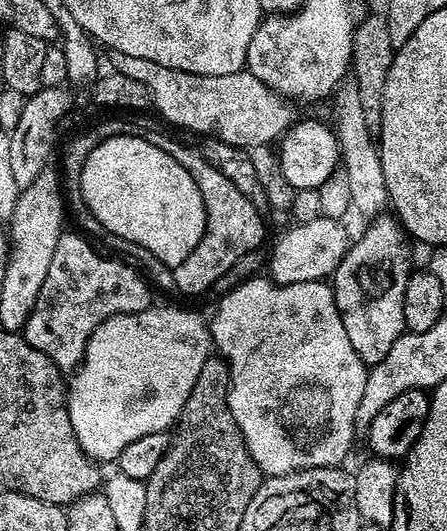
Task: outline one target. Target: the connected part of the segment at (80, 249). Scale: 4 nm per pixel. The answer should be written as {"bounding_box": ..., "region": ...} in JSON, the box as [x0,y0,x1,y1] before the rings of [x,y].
{"bounding_box":[23,232,154,371],"region":[[[62,232],[59,243],[55,243],[55,256],[51,259],[47,279],[43,279],[39,299],[35,299],[35,307],[23,330],[27,343],[31,343],[31,347],[35,347],[35,351],[43,351],[43,355],[50,357],[56,363],[57,368],[62,371],[76,370],[77,366],[84,361],[85,344],[89,342],[89,336],[107,318],[114,317],[117,313],[138,313],[154,304],[154,290],[151,288],[150,282],[132,264],[126,263],[116,256],[106,255],[104,252],[96,253],[84,241],[86,238],[80,232],[77,233]]]}

